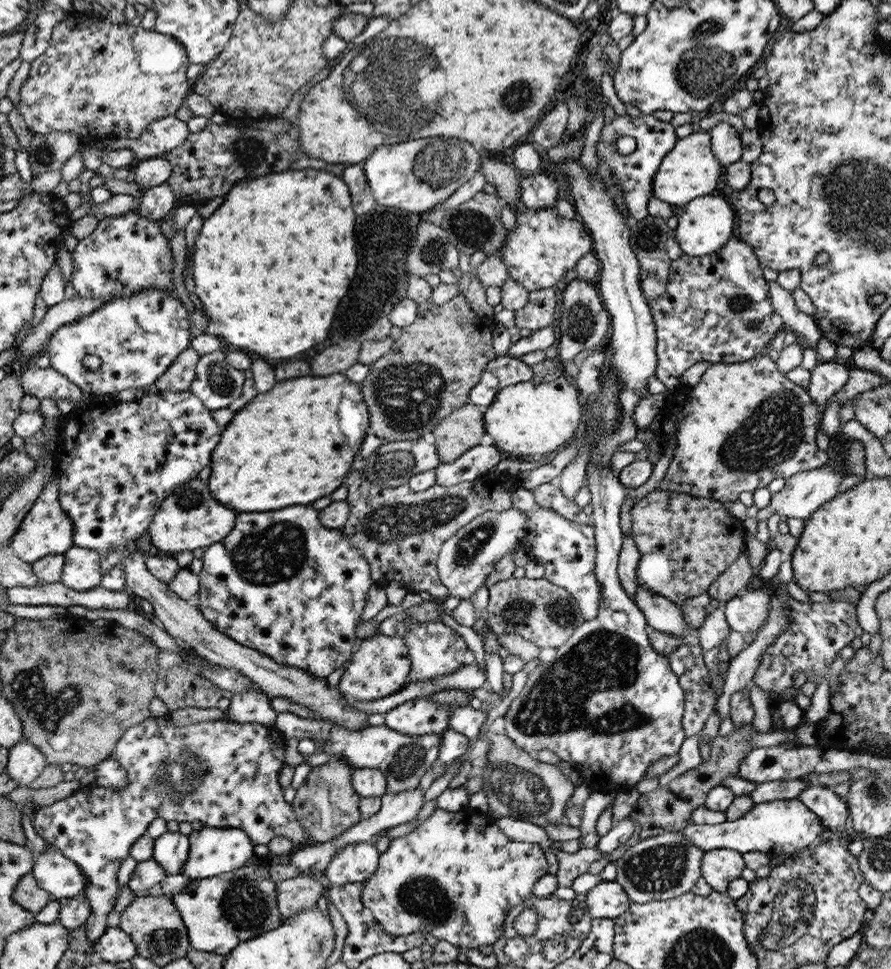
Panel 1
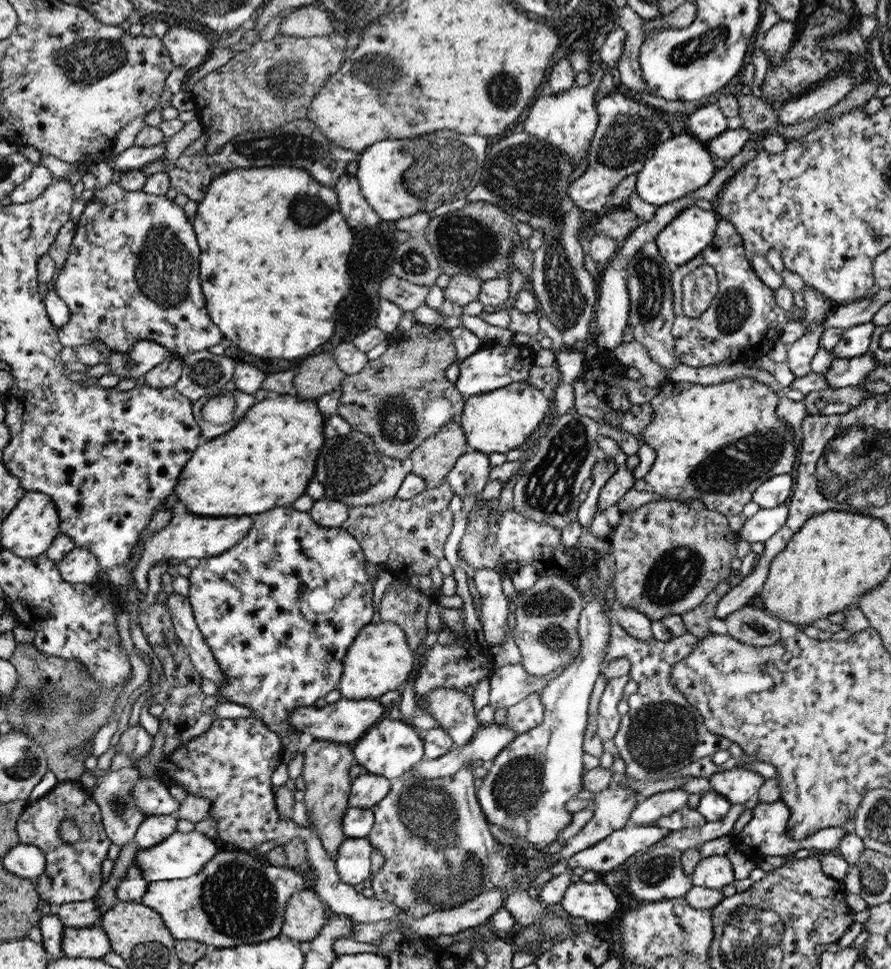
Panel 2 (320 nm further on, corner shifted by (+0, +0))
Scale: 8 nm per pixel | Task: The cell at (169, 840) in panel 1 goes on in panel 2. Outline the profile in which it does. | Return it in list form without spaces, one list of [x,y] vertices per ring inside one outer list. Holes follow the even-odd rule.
[[[172,814],[145,817],[133,839],[139,849],[153,847],[176,831],[177,821],[176,815]]]

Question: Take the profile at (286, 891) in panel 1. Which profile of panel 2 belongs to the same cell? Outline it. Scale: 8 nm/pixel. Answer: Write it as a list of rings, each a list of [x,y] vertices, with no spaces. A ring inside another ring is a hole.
[[[304,889],[287,902],[283,915],[282,936],[297,942],[312,941],[326,924],[326,906],[314,889]]]

